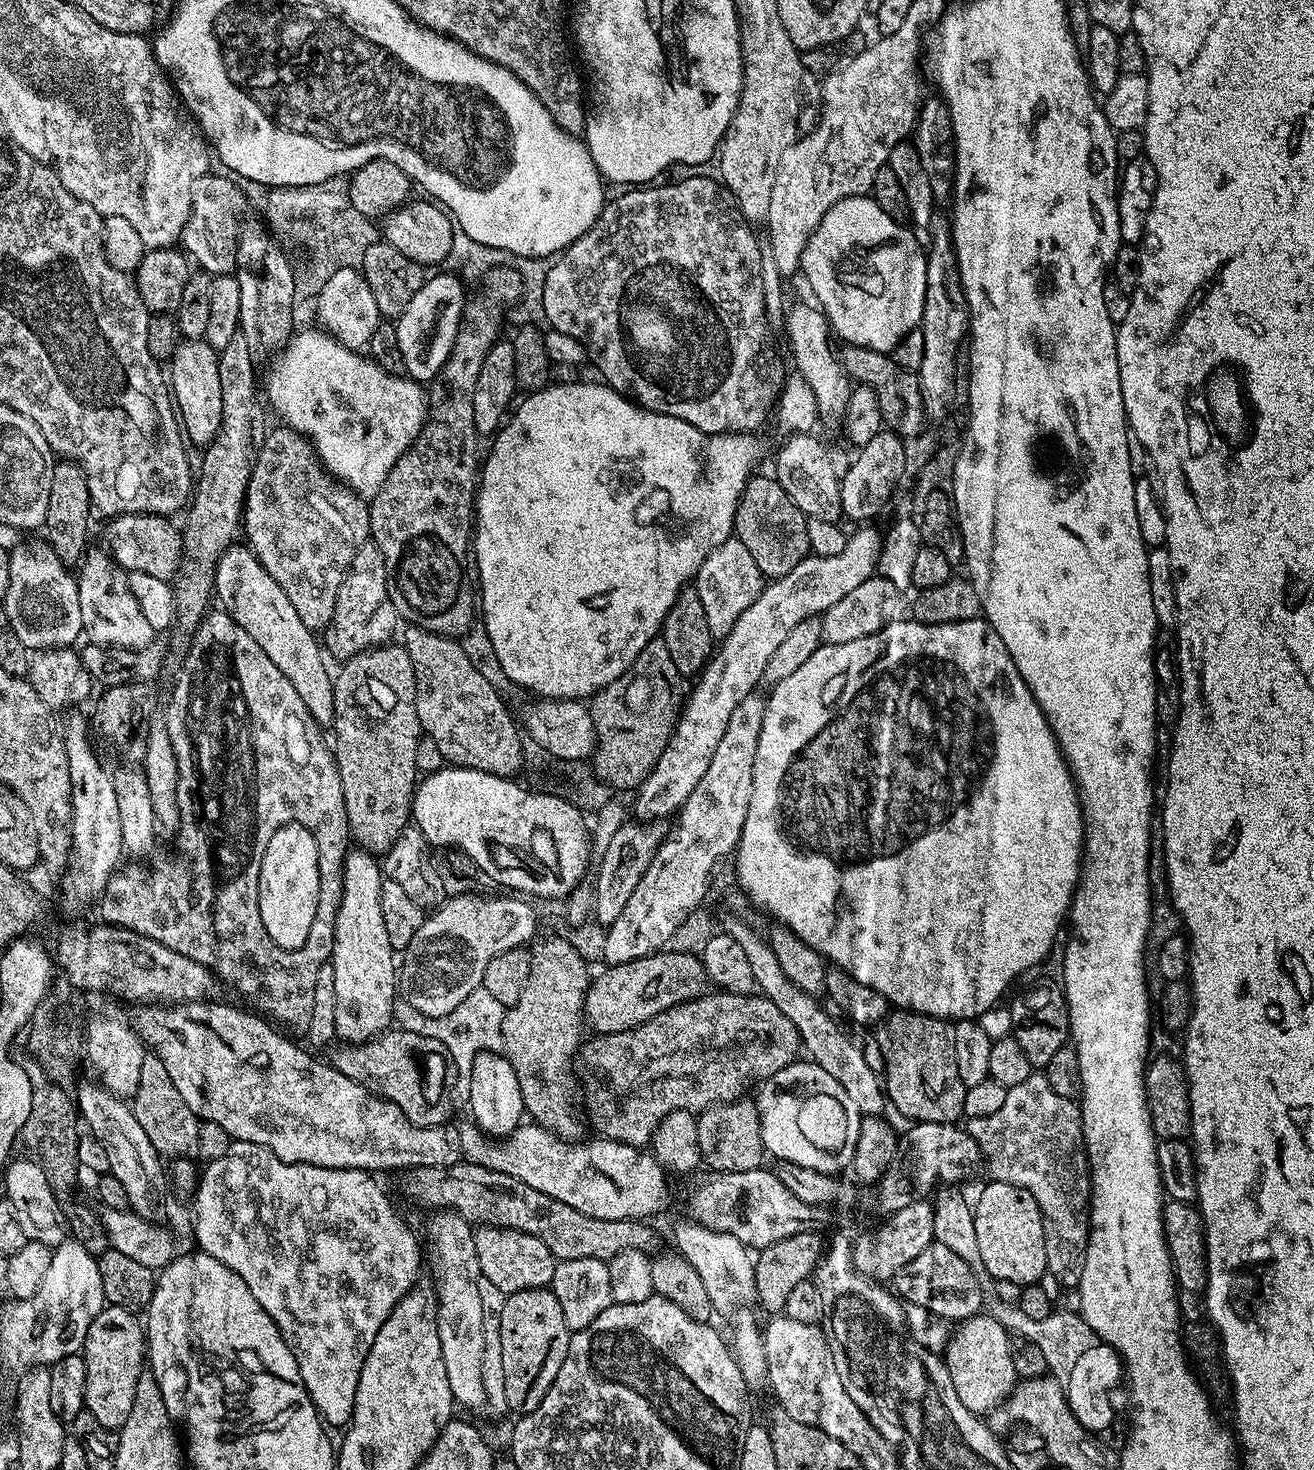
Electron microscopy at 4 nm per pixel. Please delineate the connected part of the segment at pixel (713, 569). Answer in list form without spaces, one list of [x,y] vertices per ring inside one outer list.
[[[729,538],[712,549],[694,577],[694,587],[698,598],[702,598],[702,610],[706,610],[710,634],[714,638],[723,638],[730,634],[742,610],[746,610],[746,606],[750,606],[750,602],[758,598],[765,583],[766,577],[754,562],[753,555],[738,539]]]

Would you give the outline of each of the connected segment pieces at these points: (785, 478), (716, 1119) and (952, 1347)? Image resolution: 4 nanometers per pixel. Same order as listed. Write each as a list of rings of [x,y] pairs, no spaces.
[[[801,430],[785,435],[784,445],[776,452],[774,477],[790,501],[807,517],[822,518],[822,522],[840,524],[844,511],[840,494],[841,473],[828,453],[828,448],[813,433]]]
[[[741,1098],[723,1104],[711,1104],[696,1116],[700,1159],[714,1172],[754,1170],[765,1163],[766,1153],[760,1133],[760,1112],[755,1099]]]
[[[977,1314],[959,1321],[948,1337],[948,1347],[944,1349],[942,1359],[950,1374],[950,1382],[954,1382],[954,1390],[958,1390],[958,1399],[971,1412],[995,1412],[1017,1386],[1010,1333],[987,1314]]]

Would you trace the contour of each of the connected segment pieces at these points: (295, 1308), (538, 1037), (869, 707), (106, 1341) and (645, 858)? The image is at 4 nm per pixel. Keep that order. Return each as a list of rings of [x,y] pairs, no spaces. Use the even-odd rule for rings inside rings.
[[[232,1140],[229,1143],[228,1149],[226,1150],[226,1154],[222,1154],[222,1158],[214,1158],[213,1160],[207,1161],[206,1167],[208,1168],[199,1173],[198,1176],[198,1183],[196,1186],[196,1190],[194,1195],[191,1197],[192,1200],[192,1232],[196,1235],[196,1240],[198,1243],[199,1251],[204,1252],[207,1256],[213,1256],[214,1258],[218,1258],[218,1262],[222,1262],[225,1266],[227,1266],[230,1270],[234,1270],[234,1274],[238,1274],[238,1278],[242,1278],[242,1282],[246,1282],[246,1286],[250,1286],[250,1294],[254,1294],[254,1298],[258,1298],[258,1302],[262,1306],[262,1310],[266,1310],[266,1314],[270,1314],[270,1318],[274,1318],[274,1322],[278,1326],[278,1330],[282,1334],[282,1338],[286,1342],[286,1346],[290,1346],[290,1350],[294,1354],[294,1358],[298,1362],[298,1370],[302,1374],[302,1382],[306,1386],[306,1390],[308,1391],[308,1397],[312,1400],[313,1406],[316,1408],[316,1413],[320,1415],[321,1421],[329,1429],[332,1428],[340,1428],[343,1429],[345,1425],[347,1425],[348,1421],[352,1418],[352,1411],[354,1410],[354,1394],[358,1390],[358,1378],[362,1374],[362,1362],[366,1362],[366,1354],[370,1354],[370,1346],[374,1346],[374,1338],[378,1338],[378,1330],[382,1330],[382,1322],[386,1322],[386,1318],[389,1316],[390,1313],[394,1310],[394,1306],[398,1303],[398,1301],[405,1296],[409,1290],[414,1287],[417,1287],[418,1281],[416,1280],[420,1276],[420,1244],[416,1241],[416,1236],[414,1233],[411,1232],[409,1225],[405,1224],[396,1224],[396,1220],[392,1220],[392,1213],[397,1211],[397,1207],[391,1203],[389,1198],[386,1196],[385,1192],[382,1190],[378,1190],[374,1188],[374,1184],[372,1180],[374,1180],[373,1175],[371,1173],[364,1172],[359,1168],[328,1168],[328,1167],[318,1167],[314,1166],[313,1164],[302,1164],[302,1163],[286,1163],[282,1162],[275,1156],[273,1152],[270,1150],[266,1150],[262,1146],[258,1146],[254,1142],[242,1142],[241,1140]],[[292,1168],[296,1168],[296,1170],[300,1170],[302,1172],[302,1176],[300,1176],[300,1184],[296,1186],[296,1212],[302,1212],[302,1230],[304,1230],[304,1236],[312,1236],[312,1254],[314,1254],[314,1246],[332,1246],[332,1244],[344,1244],[344,1240],[348,1242],[348,1256],[344,1256],[344,1258],[352,1258],[352,1250],[350,1250],[350,1246],[352,1246],[352,1242],[356,1244],[356,1242],[364,1242],[364,1240],[368,1240],[370,1236],[366,1234],[366,1226],[373,1218],[373,1221],[381,1228],[384,1228],[384,1244],[380,1244],[380,1256],[376,1256],[376,1260],[372,1260],[372,1264],[350,1264],[350,1266],[344,1266],[342,1262],[340,1264],[312,1264],[312,1254],[306,1254],[306,1256],[300,1256],[300,1258],[296,1258],[296,1242],[302,1242],[302,1236],[300,1236],[300,1240],[296,1240],[296,1236],[292,1236]],[[372,1200],[372,1204],[374,1206],[374,1217],[370,1217],[369,1214],[366,1212],[368,1208],[368,1204]]]
[[[552,936],[535,944],[530,948],[530,982],[526,982],[522,998],[504,1013],[502,1054],[518,1074],[518,1090],[522,1090],[524,1111],[531,1123],[541,1124],[563,1140],[580,1142],[590,1124],[586,1112],[584,1116],[586,1093],[574,1066],[572,1070],[572,1059],[580,1048],[580,1035],[586,1032],[584,999],[590,983],[590,964],[564,936]]]
[[[897,618],[897,619],[895,619],[895,620],[893,620],[893,621],[892,621],[892,623],[891,623],[891,624],[885,624],[885,625],[884,625],[884,628],[883,628],[883,629],[882,629],[882,630],[878,630],[878,631],[877,631],[877,632],[875,632],[875,633],[874,633],[874,634],[870,634],[870,635],[869,635],[869,636],[867,636],[867,637],[866,637],[866,638],[858,638],[858,639],[857,639],[857,640],[855,640],[855,641],[854,641],[854,642],[842,642],[842,643],[841,643],[841,644],[830,644],[830,643],[827,643],[827,642],[825,642],[825,643],[823,643],[823,644],[821,644],[821,645],[820,645],[820,648],[819,648],[819,649],[818,649],[818,650],[814,650],[814,654],[810,654],[810,658],[806,658],[806,662],[802,662],[802,666],[798,666],[798,670],[794,670],[794,674],[790,674],[790,678],[782,678],[782,679],[781,679],[781,680],[779,680],[779,682],[777,682],[777,684],[775,684],[775,686],[774,686],[774,687],[773,687],[773,688],[772,688],[772,689],[771,689],[771,691],[772,691],[772,693],[770,693],[770,694],[769,694],[769,695],[768,695],[768,694],[767,694],[767,696],[766,696],[766,703],[765,703],[765,716],[764,716],[764,717],[763,717],[763,718],[762,718],[762,730],[761,730],[761,734],[760,734],[760,735],[759,735],[759,737],[758,737],[758,746],[757,746],[757,753],[756,753],[756,755],[755,755],[755,757],[754,757],[754,770],[753,770],[753,790],[752,790],[752,791],[751,791],[751,793],[750,793],[750,804],[749,804],[749,810],[747,810],[747,812],[746,812],[746,818],[745,818],[745,824],[744,824],[744,825],[743,825],[743,826],[742,826],[742,830],[741,830],[741,836],[740,836],[740,842],[739,842],[739,844],[738,844],[738,845],[737,845],[737,847],[736,847],[736,848],[735,848],[735,853],[734,853],[734,859],[735,859],[735,862],[736,862],[736,874],[737,874],[737,878],[738,878],[738,880],[739,880],[739,887],[740,887],[740,888],[741,888],[741,889],[742,889],[742,892],[743,892],[743,890],[744,890],[744,892],[745,892],[745,894],[746,894],[746,895],[748,895],[748,896],[749,896],[749,898],[750,898],[750,899],[752,899],[752,900],[753,900],[753,902],[754,902],[754,903],[756,903],[756,904],[757,904],[757,906],[758,906],[758,907],[760,907],[760,908],[765,908],[765,910],[766,910],[766,911],[768,911],[768,912],[769,912],[769,914],[770,914],[770,915],[772,915],[772,916],[773,916],[773,917],[772,917],[772,918],[771,918],[771,919],[772,919],[772,920],[773,920],[773,921],[776,921],[776,922],[779,922],[779,923],[781,923],[781,924],[785,924],[785,926],[786,926],[786,927],[788,927],[788,928],[789,928],[789,929],[790,929],[790,930],[794,930],[794,934],[798,934],[798,938],[802,938],[802,942],[806,942],[806,946],[810,946],[810,947],[811,947],[811,948],[812,948],[812,949],[814,949],[814,951],[815,951],[815,952],[817,952],[817,954],[818,954],[818,955],[819,955],[819,956],[823,956],[823,957],[824,957],[824,959],[825,959],[825,961],[827,961],[827,963],[828,963],[828,964],[829,964],[829,965],[832,965],[832,966],[835,966],[835,967],[837,967],[837,968],[842,968],[842,969],[844,969],[844,971],[845,971],[845,972],[849,972],[849,973],[850,973],[850,974],[851,974],[851,975],[852,975],[852,976],[853,976],[853,977],[854,977],[854,978],[858,978],[858,982],[862,982],[862,986],[870,986],[870,990],[878,990],[878,994],[882,994],[882,995],[883,995],[883,996],[884,996],[884,997],[886,997],[886,999],[887,999],[887,1000],[888,1000],[888,1003],[889,1003],[889,1005],[892,1005],[892,1006],[895,1006],[895,1007],[896,1007],[896,1008],[897,1008],[897,1009],[900,1009],[900,1010],[907,1010],[907,1011],[909,1011],[909,1012],[921,1012],[921,1013],[922,1013],[922,1014],[926,1014],[926,1015],[927,1015],[927,1016],[939,1016],[939,1017],[940,1017],[940,1019],[942,1019],[942,1020],[946,1020],[946,1021],[949,1021],[949,1022],[955,1022],[955,1021],[957,1021],[957,1020],[974,1020],[974,1019],[977,1019],[977,1018],[980,1018],[980,1017],[983,1017],[983,1015],[982,1015],[982,1014],[983,1014],[983,1012],[988,1012],[988,1011],[990,1011],[990,1010],[991,1010],[991,1008],[992,1008],[992,1007],[994,1007],[994,1006],[995,1006],[995,1004],[996,1004],[996,1003],[998,1003],[998,1002],[999,1002],[999,1000],[1000,1000],[1000,1003],[1001,1003],[1001,1001],[1003,1001],[1003,1000],[1004,1000],[1004,999],[1005,999],[1005,996],[1006,996],[1006,993],[1007,993],[1007,990],[1008,990],[1008,987],[1009,987],[1009,986],[1010,986],[1010,980],[1011,980],[1011,979],[1015,979],[1015,978],[1016,978],[1016,977],[1017,977],[1017,975],[1018,975],[1018,974],[1022,974],[1022,972],[1023,972],[1023,971],[1025,971],[1025,970],[1026,970],[1026,968],[1027,968],[1027,967],[1033,967],[1033,966],[1034,966],[1034,962],[1037,962],[1037,961],[1041,961],[1041,960],[1043,960],[1043,959],[1044,959],[1044,958],[1046,958],[1046,956],[1047,956],[1047,955],[1048,955],[1048,953],[1049,953],[1049,947],[1050,947],[1050,945],[1051,945],[1051,944],[1052,944],[1052,940],[1053,940],[1053,938],[1054,938],[1054,934],[1055,934],[1055,933],[1057,933],[1057,928],[1056,928],[1056,923],[1058,923],[1058,922],[1059,922],[1059,920],[1060,920],[1060,919],[1062,919],[1062,916],[1063,916],[1063,915],[1064,915],[1064,914],[1066,914],[1066,913],[1067,913],[1067,912],[1068,912],[1068,910],[1069,910],[1069,908],[1071,908],[1071,907],[1072,907],[1072,896],[1073,896],[1073,894],[1075,894],[1075,892],[1076,892],[1076,886],[1077,886],[1077,883],[1078,883],[1078,881],[1079,881],[1079,879],[1080,879],[1080,870],[1081,870],[1081,867],[1082,867],[1082,857],[1083,857],[1083,855],[1084,855],[1084,813],[1083,813],[1083,812],[1081,812],[1081,811],[1080,811],[1080,793],[1079,793],[1079,792],[1077,792],[1077,790],[1076,790],[1076,782],[1075,782],[1075,780],[1073,780],[1073,779],[1072,779],[1072,772],[1071,772],[1071,771],[1070,771],[1070,769],[1068,769],[1068,764],[1067,764],[1067,762],[1065,762],[1065,761],[1064,761],[1064,756],[1063,756],[1063,755],[1062,755],[1062,754],[1061,754],[1061,752],[1060,752],[1060,747],[1059,747],[1059,746],[1058,746],[1058,742],[1057,742],[1057,741],[1056,741],[1056,736],[1055,736],[1055,735],[1054,735],[1054,734],[1053,734],[1053,733],[1052,733],[1052,728],[1051,728],[1051,727],[1050,727],[1050,725],[1048,725],[1048,719],[1047,719],[1047,718],[1046,718],[1046,717],[1045,717],[1045,716],[1044,716],[1044,711],[1042,711],[1042,710],[1041,710],[1041,708],[1040,708],[1040,707],[1039,707],[1039,706],[1038,706],[1038,702],[1037,702],[1037,701],[1036,701],[1036,699],[1035,699],[1035,698],[1034,698],[1034,694],[1033,694],[1033,693],[1032,693],[1032,692],[1031,692],[1031,690],[1029,690],[1029,689],[1028,689],[1028,687],[1027,687],[1027,686],[1026,686],[1026,682],[1025,682],[1025,681],[1024,681],[1024,679],[1023,679],[1023,678],[1022,678],[1022,674],[1018,674],[1018,666],[1014,666],[1014,658],[1010,658],[1010,650],[1006,650],[1006,646],[1005,646],[1005,645],[1004,645],[1004,643],[1003,643],[1003,642],[1002,642],[1002,638],[998,638],[998,634],[997,634],[997,633],[996,633],[996,631],[994,631],[994,630],[993,630],[993,628],[991,628],[991,626],[989,626],[989,624],[988,624],[988,622],[987,622],[987,620],[985,620],[985,619],[983,619],[983,618],[977,618],[977,619],[974,619],[974,620],[967,620],[967,621],[966,621],[966,622],[958,622],[958,623],[957,623],[957,624],[919,624],[919,623],[918,623],[918,622],[917,622],[917,621],[916,621],[916,620],[914,620],[914,619],[911,619],[911,618],[905,618],[905,620],[903,620],[903,618]]]
[[[108,1304],[98,1318],[90,1322],[82,1355],[86,1362],[86,1411],[94,1414],[102,1426],[117,1430],[123,1428],[126,1418],[130,1418],[130,1410],[134,1410],[134,1390],[138,1390],[138,1378],[146,1360],[146,1328],[141,1317]]]
[[[625,822],[611,839],[610,846],[607,847],[605,857],[598,863],[600,873],[594,878],[595,896],[591,915],[597,924],[607,926],[626,910],[626,902],[630,902],[630,894],[638,890],[638,882],[646,873],[646,868],[650,866],[655,852],[666,839],[664,824],[660,822]]]

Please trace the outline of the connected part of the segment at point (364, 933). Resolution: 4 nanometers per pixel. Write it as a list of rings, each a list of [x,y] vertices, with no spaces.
[[[352,850],[345,855],[344,885],[338,893],[340,905],[334,921],[330,963],[334,970],[336,1034],[348,1044],[366,1043],[384,1032],[394,1020],[394,1005],[398,999],[398,960],[392,957],[395,956],[394,949],[386,934],[386,922],[382,922],[380,899],[384,881],[381,865],[373,853]]]

